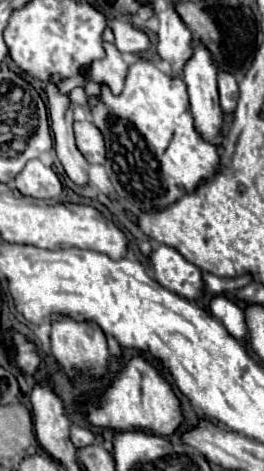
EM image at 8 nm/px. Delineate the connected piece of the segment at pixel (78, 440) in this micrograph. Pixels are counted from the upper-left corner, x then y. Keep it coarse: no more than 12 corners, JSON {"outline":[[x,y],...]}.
{"outline":[[72,425],[70,441],[76,449],[94,443],[92,431]]}

